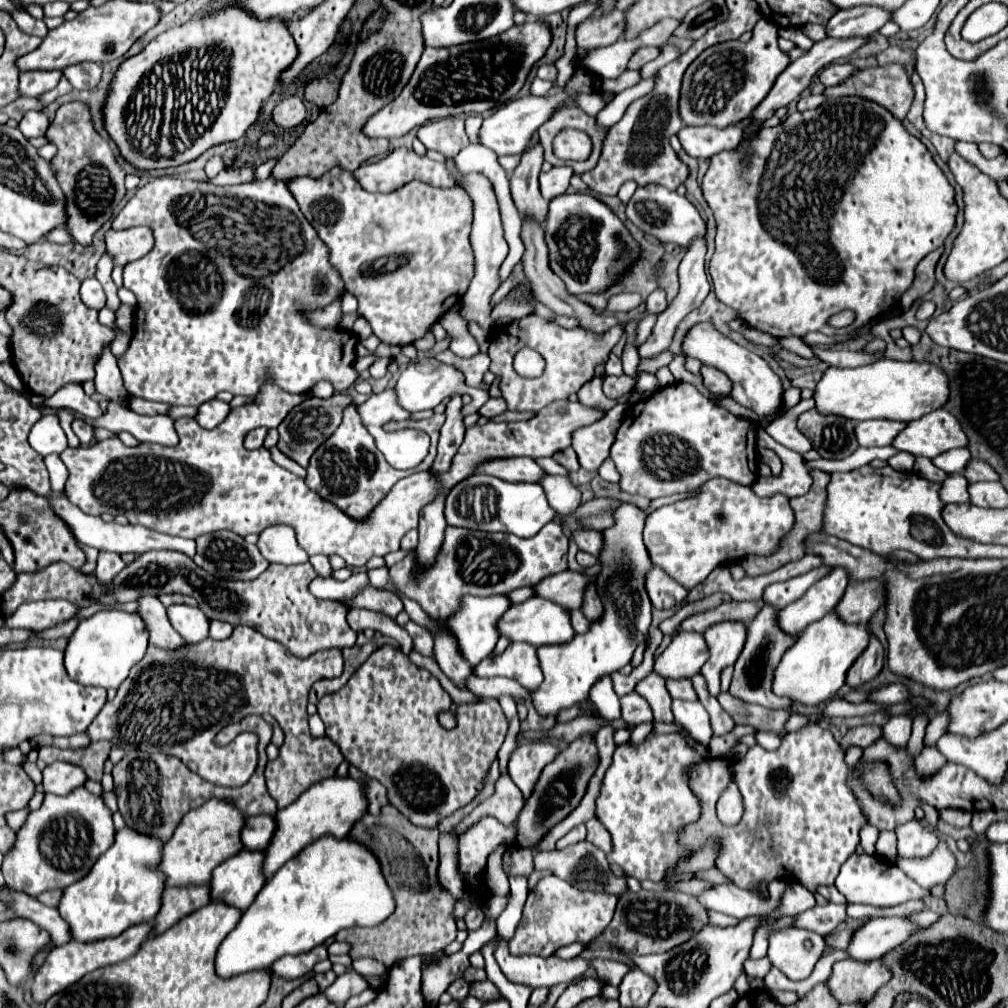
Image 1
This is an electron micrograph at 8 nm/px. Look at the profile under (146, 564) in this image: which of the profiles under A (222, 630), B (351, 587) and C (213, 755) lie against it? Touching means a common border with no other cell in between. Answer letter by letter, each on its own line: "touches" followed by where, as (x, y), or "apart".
A: touches (223, 621)
B: touches (320, 597)
C: touches (285, 645)

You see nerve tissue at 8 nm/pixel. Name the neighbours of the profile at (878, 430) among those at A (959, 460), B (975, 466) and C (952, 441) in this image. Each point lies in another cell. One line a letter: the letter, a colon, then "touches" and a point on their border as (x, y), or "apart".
A: apart
B: apart
C: touches (898, 433)

